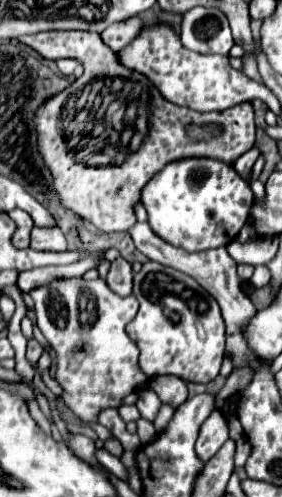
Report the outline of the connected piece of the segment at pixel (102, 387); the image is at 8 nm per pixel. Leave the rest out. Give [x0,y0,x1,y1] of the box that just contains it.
[29,276,149,422]

